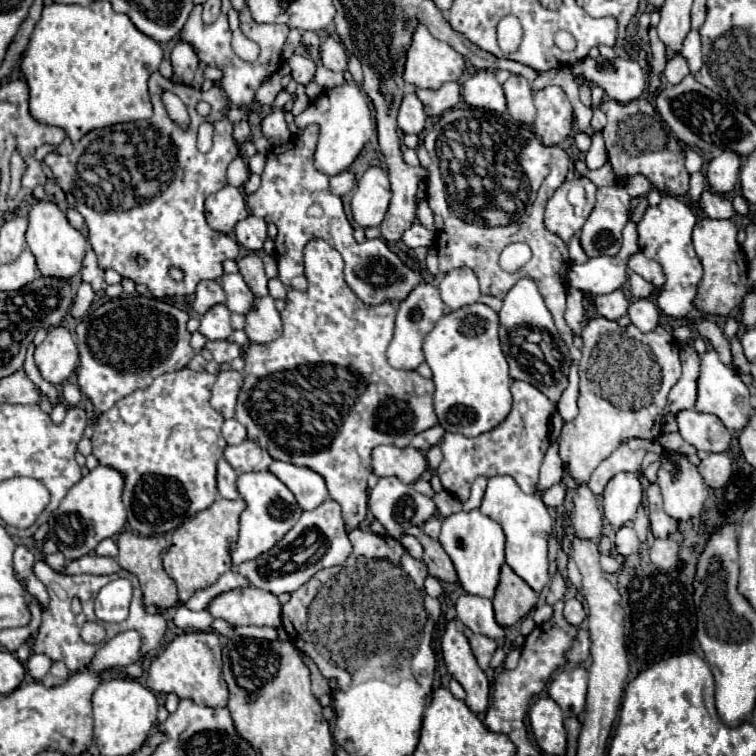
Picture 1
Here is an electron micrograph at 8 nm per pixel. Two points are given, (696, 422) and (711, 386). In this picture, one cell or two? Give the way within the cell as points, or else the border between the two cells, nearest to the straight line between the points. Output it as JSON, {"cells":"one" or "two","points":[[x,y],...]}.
{"cells":"two","points":[[695,409],[698,413],[715,415],[722,421],[728,431],[735,434]]}

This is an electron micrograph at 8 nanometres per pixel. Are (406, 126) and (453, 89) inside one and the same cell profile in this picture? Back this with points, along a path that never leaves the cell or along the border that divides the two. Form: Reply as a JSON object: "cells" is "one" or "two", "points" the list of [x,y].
{"cells":"two","points":[[413,90],[415,94],[418,96],[418,99],[420,99],[420,101],[423,103],[424,111],[427,113],[429,119]]}

